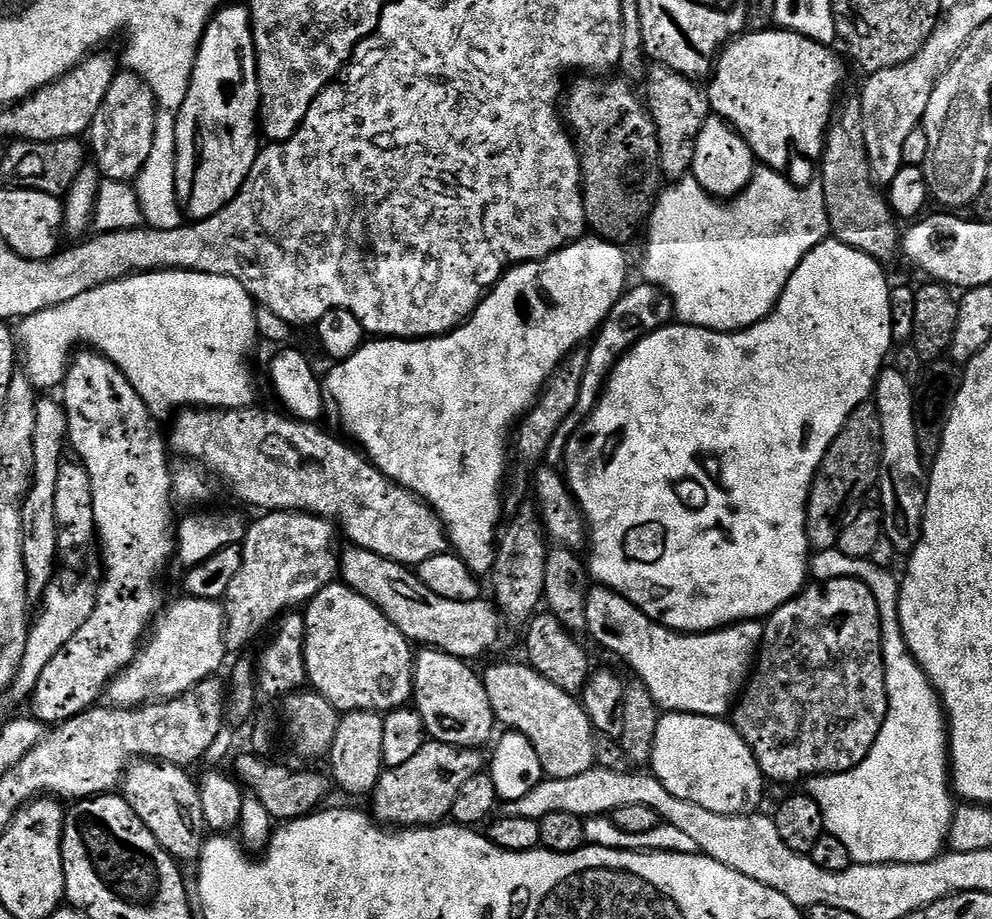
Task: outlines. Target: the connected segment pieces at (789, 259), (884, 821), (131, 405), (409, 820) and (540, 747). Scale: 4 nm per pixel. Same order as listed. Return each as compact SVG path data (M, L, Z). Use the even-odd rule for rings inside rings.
M757 167L752 174L752 180L744 188L744 191L738 196L733 196L731 200L723 202L710 195L706 190L702 190L702 186L690 174L683 180L669 183L668 189L665 187L657 195L646 221L648 245L644 248L643 279L654 285L655 288L661 288L672 299L672 306L679 323L694 328L708 328L712 332L741 332L743 328L754 326L759 320L764 320L771 314L772 307L778 302L786 282L790 282L794 270L798 270L802 258L806 258L806 254L810 254L810 250L814 250L819 244L829 239L830 229L828 227L828 211L824 201L824 188L818 182L812 182L809 188L799 188L798 185L791 184L784 175L783 171L774 168Z
M837 547L819 549L810 560L813 581L851 578L865 584L878 602L884 639L888 713L870 754L866 754L863 762L850 770L831 772L829 776L814 776L806 784L807 795L812 796L822 810L825 833L838 838L838 842L850 850L853 864L913 864L935 860L945 851L954 811L954 792L950 787L950 741L944 705L940 702L935 686L920 669L920 663L912 657L904 641L904 631L900 625L900 580L892 577L892 574L889 569L873 564L871 559L852 560Z
M95 350L83 351L77 351L71 357L62 385L62 403L68 419L67 443L71 451L73 448L80 455L77 456L79 463L90 474L96 535L98 544L104 547L104 581L99 581L96 605L90 618L82 626L82 630L78 630L78 634L74 634L74 638L70 638L70 642L66 642L66 646L62 646L62 650L54 654L46 670L42 670L38 686L32 691L31 715L45 726L62 724L87 712L99 701L96 700L99 696L101 699L105 695L113 678L132 663L162 608L160 592L156 589L156 575L163 570L168 559L173 559L176 551L169 453L162 436L152 429L153 413L142 402L142 398L138 398L134 386L130 386L130 382L106 357Z
M426 742L410 762L385 768L371 793L370 812L381 825L393 829L427 828L447 821L452 814L458 789L485 767L486 760L475 748L455 748L452 744Z
M527 663L496 664L483 669L482 679L492 713L505 729L520 732L532 743L548 778L575 778L597 763L597 733L583 703L573 693L554 686Z

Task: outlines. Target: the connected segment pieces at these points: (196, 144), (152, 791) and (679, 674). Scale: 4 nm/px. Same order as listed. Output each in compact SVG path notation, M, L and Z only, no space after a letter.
M229 3L209 19L188 83L186 102L176 119L176 200L189 221L205 220L222 210L246 182L262 144L258 139L260 83L256 77L256 47L249 9Z
M138 760L128 765L122 781L122 795L124 800L132 807L134 814L142 818L142 822L158 838L158 842L173 860L199 861L200 852L204 849L206 839L206 825L203 818L200 789L195 779L187 776L185 769L179 764L162 764L158 760Z
M589 587L584 605L587 635L592 635L618 659L625 660L636 671L635 679L642 681L659 707L668 712L727 717L757 663L764 642L764 624L758 620L742 620L715 632L673 632L656 623L641 608L634 607L613 588Z

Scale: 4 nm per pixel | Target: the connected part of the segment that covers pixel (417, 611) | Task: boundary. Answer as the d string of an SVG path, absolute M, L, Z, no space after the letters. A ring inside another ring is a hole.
M348 546L338 556L338 576L362 598L366 598L409 641L429 649L445 652L465 662L488 652L500 640L502 616L484 598L470 602L454 602L434 594L416 576L411 567L382 558L365 548ZM417 640L417 641L416 641Z

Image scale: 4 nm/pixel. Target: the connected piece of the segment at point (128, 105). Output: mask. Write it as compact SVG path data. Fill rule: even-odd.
M127 70L117 74L106 90L106 98L102 98L102 106L97 107L86 140L96 151L94 164L104 180L135 181L144 171L156 141L156 99L145 77Z

